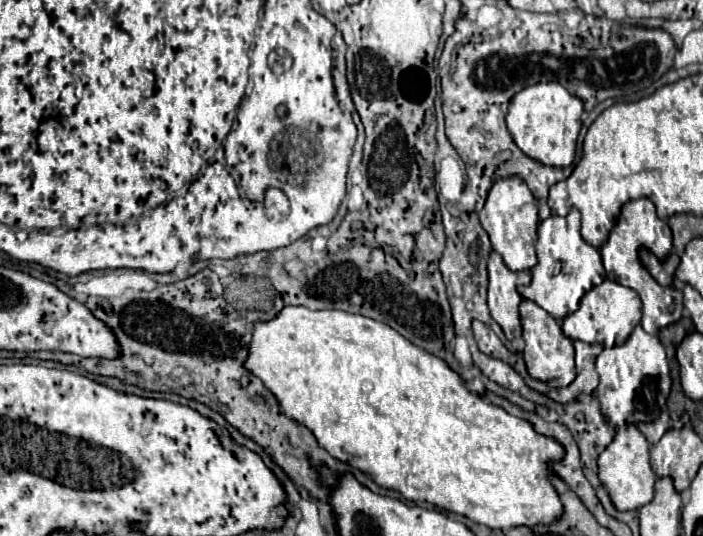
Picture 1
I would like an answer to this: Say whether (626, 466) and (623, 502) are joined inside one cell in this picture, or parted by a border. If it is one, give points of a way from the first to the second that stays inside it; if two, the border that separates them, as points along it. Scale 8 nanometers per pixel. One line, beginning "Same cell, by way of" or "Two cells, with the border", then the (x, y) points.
Same cell, by way of (625, 484)

